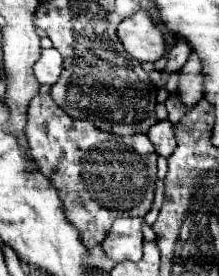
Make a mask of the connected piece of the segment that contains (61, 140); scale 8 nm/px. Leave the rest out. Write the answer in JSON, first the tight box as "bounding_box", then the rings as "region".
{"bounding_box":[25,94,157,248],"region":[[[37,94],[29,104],[27,114],[27,126],[25,134],[29,140],[29,152],[35,164],[41,168],[39,172],[47,176],[53,186],[57,188],[57,194],[63,202],[67,220],[79,230],[81,242],[87,248],[93,248],[103,242],[105,234],[109,232],[109,226],[119,216],[137,216],[145,218],[145,214],[151,210],[153,204],[153,188],[157,180],[157,158],[153,150],[153,144],[149,142],[147,134],[133,134],[133,136],[117,136],[105,130],[99,130],[93,126],[91,120],[73,120],[69,118],[49,94]]]}

